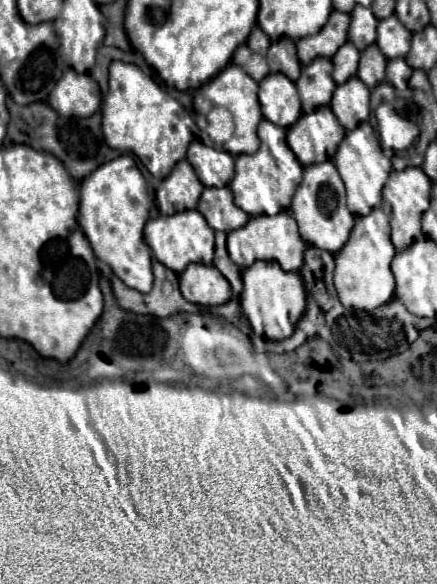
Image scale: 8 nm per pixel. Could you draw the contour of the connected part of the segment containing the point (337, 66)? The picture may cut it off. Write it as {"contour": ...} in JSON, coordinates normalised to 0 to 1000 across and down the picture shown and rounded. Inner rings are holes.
{"contour":[[[792,72],[792,75],[760,96],[760,110],[764,110],[760,134],[764,134],[769,144],[783,144],[783,140],[792,140],[796,134],[815,130],[819,99],[824,99],[824,89],[815,86],[815,79],[810,79],[805,72]]]}

